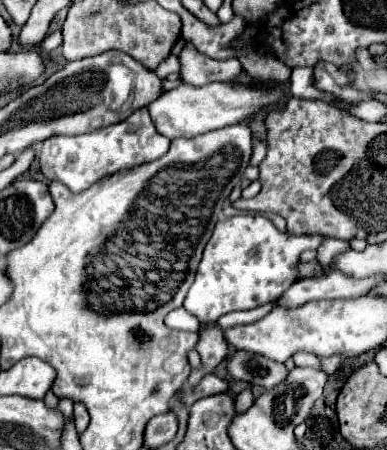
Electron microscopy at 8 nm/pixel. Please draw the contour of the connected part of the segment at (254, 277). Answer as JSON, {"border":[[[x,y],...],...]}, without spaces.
{"border":[[[241,215],[221,219],[205,245],[195,281],[183,301],[185,311],[199,319],[199,323],[215,323],[221,315],[231,311],[253,309],[249,305],[265,305],[279,297],[297,277],[295,265],[301,251],[317,249],[321,235],[295,237],[277,231],[263,215]]]}

